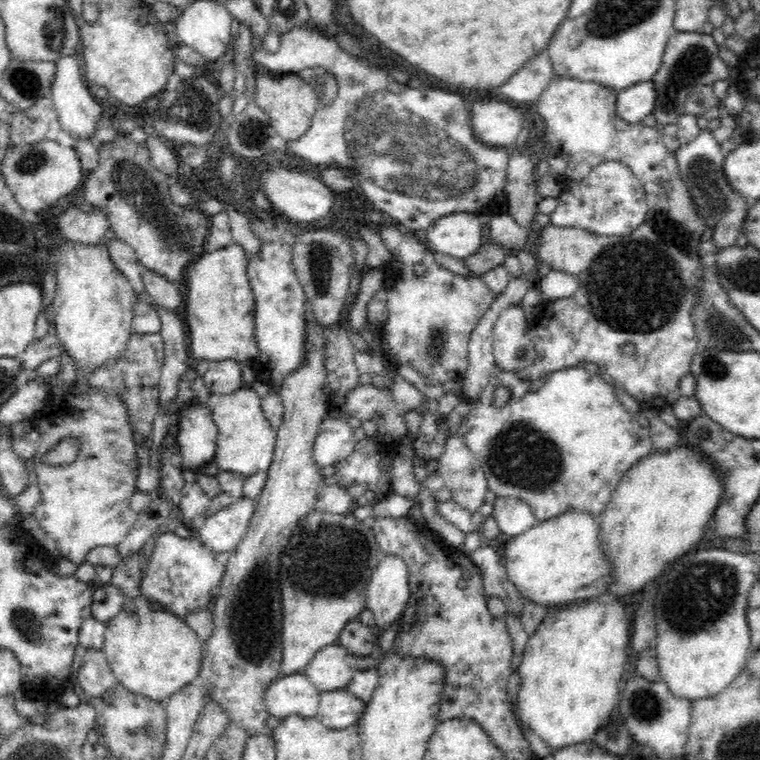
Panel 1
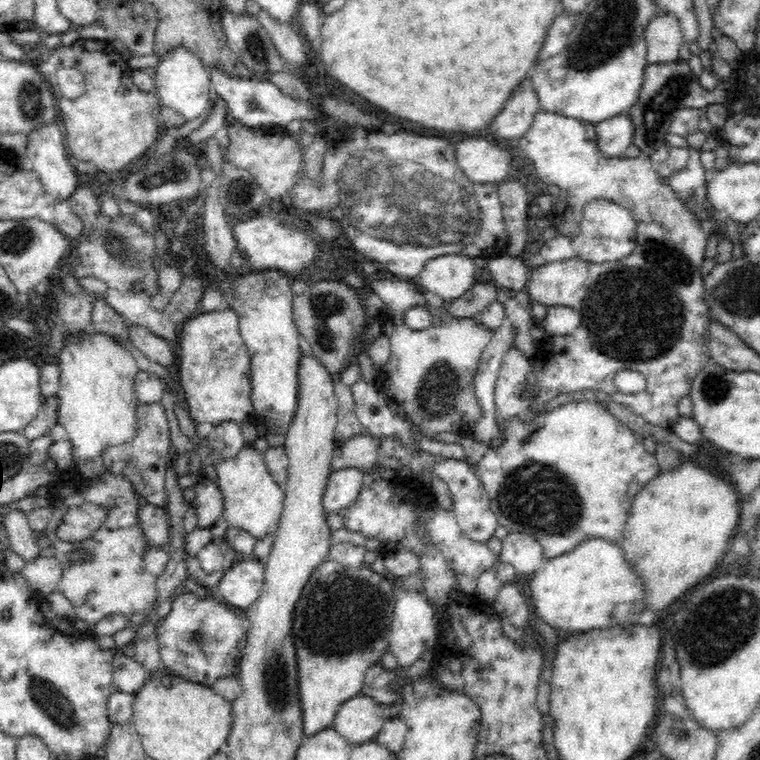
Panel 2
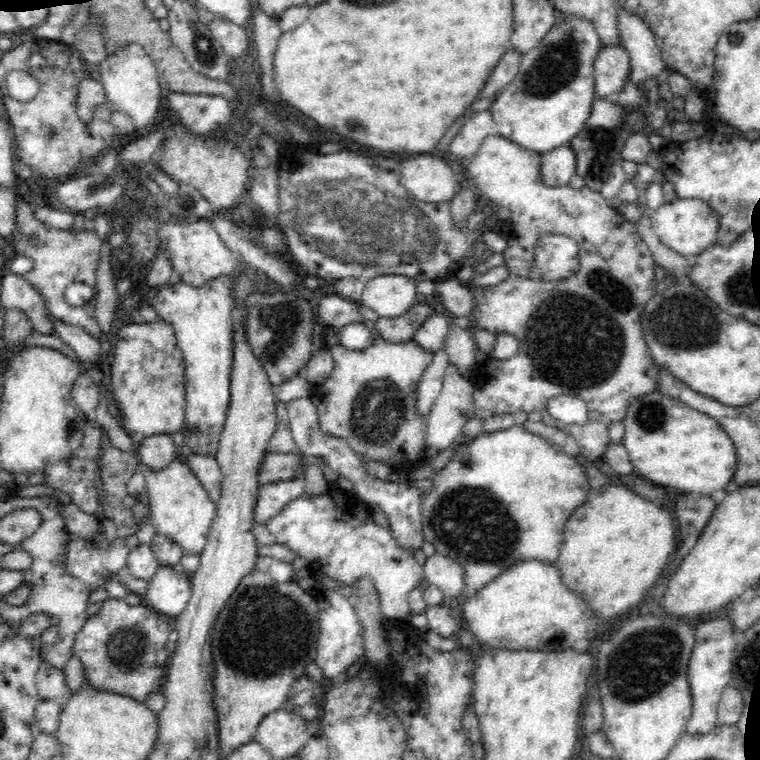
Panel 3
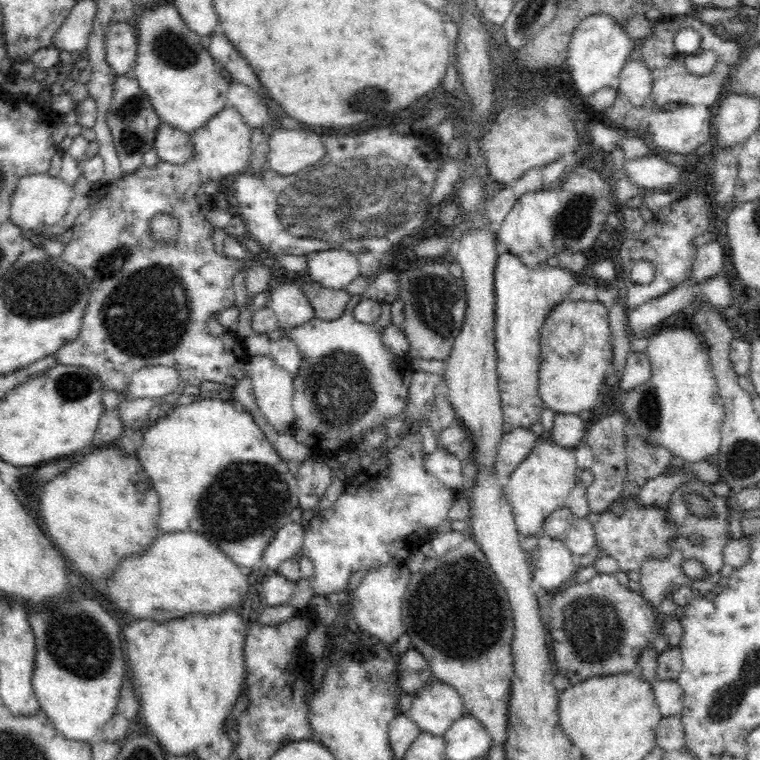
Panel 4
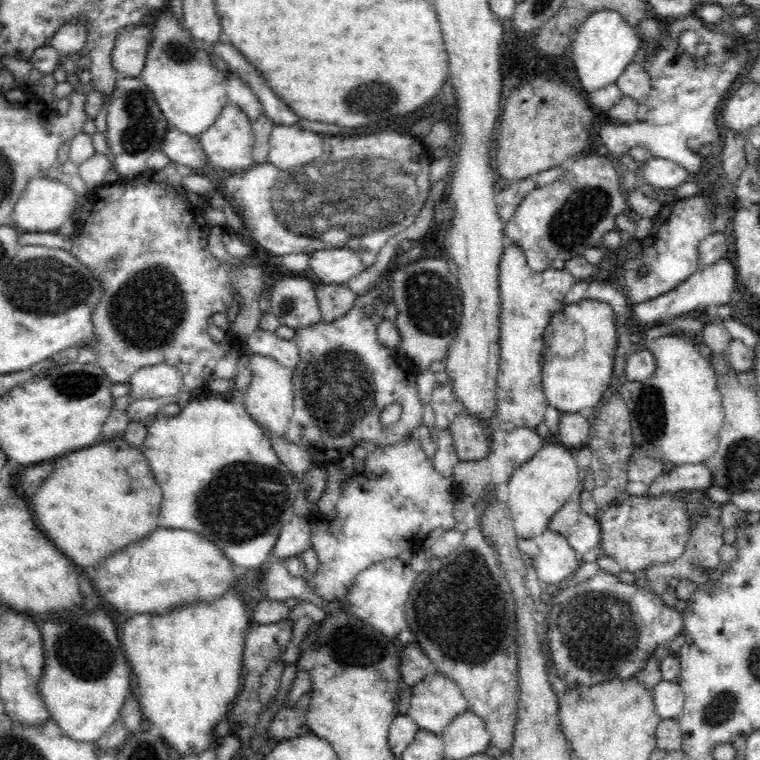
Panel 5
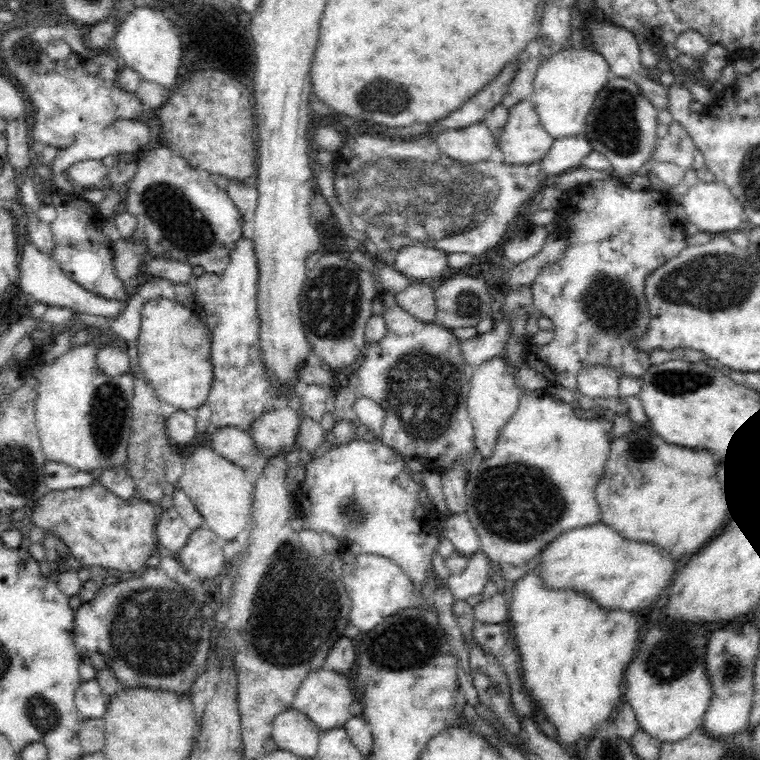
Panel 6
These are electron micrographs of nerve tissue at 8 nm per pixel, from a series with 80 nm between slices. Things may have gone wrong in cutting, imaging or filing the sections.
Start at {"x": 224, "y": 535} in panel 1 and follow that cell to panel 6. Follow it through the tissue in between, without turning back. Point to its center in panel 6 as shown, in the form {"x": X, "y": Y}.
{"x": 203, "y": 554}

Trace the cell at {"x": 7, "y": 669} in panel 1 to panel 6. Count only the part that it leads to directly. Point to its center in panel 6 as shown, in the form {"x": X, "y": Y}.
{"x": 0, "y": 758}

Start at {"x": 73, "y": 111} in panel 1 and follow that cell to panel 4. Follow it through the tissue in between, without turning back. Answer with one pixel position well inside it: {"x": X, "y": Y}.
{"x": 738, "y": 116}

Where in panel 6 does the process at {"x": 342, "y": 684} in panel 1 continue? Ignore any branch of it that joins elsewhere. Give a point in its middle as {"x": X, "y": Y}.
{"x": 325, "y": 697}

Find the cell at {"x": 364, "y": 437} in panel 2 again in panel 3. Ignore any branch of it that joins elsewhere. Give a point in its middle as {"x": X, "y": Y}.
{"x": 275, "y": 466}

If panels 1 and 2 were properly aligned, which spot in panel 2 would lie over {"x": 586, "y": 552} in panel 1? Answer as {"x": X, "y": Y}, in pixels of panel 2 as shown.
{"x": 606, "y": 585}

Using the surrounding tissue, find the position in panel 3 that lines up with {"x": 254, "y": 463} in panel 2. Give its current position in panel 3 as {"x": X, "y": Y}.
{"x": 190, "y": 475}

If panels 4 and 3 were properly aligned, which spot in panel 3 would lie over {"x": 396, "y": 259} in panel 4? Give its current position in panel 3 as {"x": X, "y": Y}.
{"x": 325, "y": 283}

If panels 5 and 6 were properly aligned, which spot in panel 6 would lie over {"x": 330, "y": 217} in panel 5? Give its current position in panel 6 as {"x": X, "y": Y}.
{"x": 429, "y": 217}

